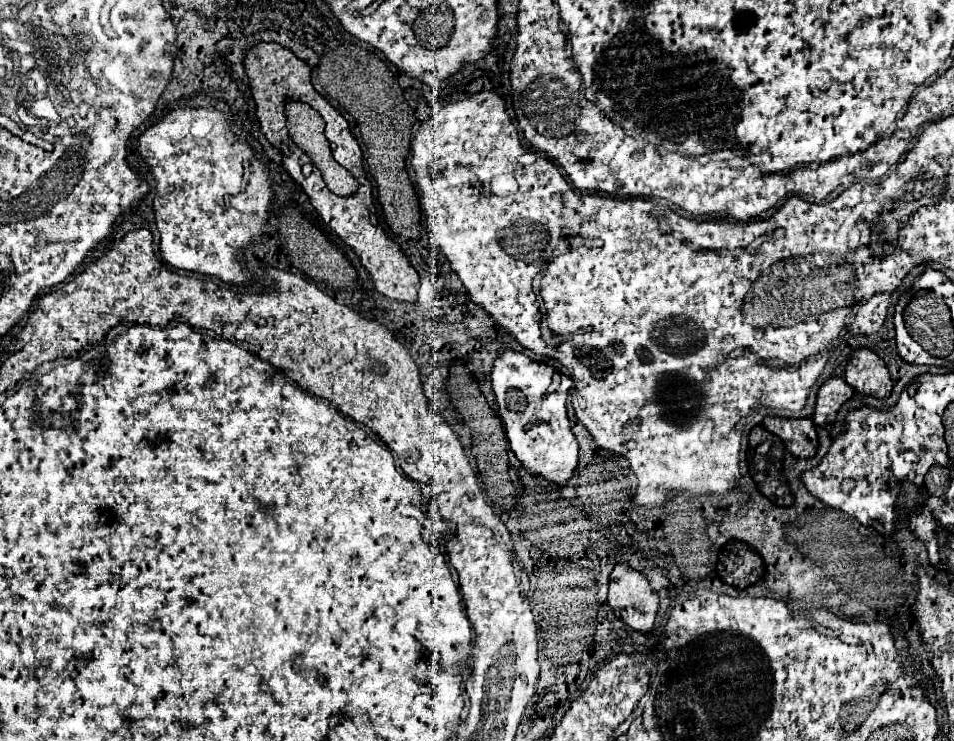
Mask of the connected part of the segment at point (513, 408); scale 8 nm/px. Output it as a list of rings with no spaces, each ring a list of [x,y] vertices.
[[[507,347],[497,353],[491,369],[491,385],[497,397],[499,417],[505,425],[513,453],[529,473],[543,475],[557,485],[565,485],[577,465],[577,441],[569,427],[565,409],[571,379],[563,375],[563,381],[559,381],[557,375],[557,385],[553,379],[555,369],[551,365],[533,361],[523,353]]]

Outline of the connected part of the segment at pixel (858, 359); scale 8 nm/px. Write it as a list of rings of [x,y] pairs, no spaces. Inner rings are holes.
[[[867,347],[851,353],[851,359],[845,367],[845,381],[857,391],[871,393],[875,397],[887,397],[893,389],[893,381],[889,379],[883,359]]]

